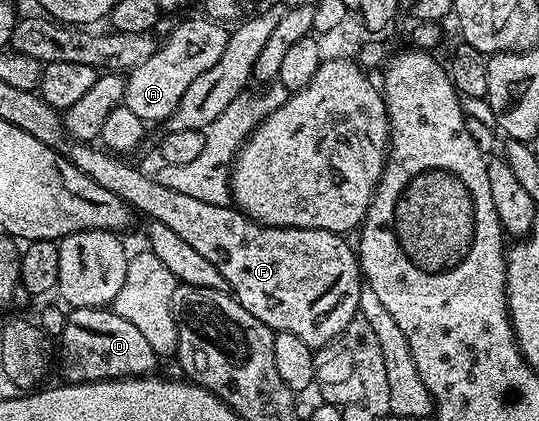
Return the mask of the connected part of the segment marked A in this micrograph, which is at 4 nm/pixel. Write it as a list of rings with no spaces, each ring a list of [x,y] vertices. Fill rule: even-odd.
[[[200,16],[189,17],[186,21],[184,19],[178,20],[177,26],[170,36],[158,44],[155,53],[149,59],[144,60],[142,64],[128,70],[125,77],[123,104],[131,111],[135,111],[135,115],[139,115],[139,119],[143,119],[146,123],[153,123],[153,121],[168,122],[169,117],[175,111],[175,107],[179,107],[179,99],[183,99],[183,91],[187,91],[187,87],[191,87],[191,83],[195,83],[195,79],[199,79],[199,75],[203,75],[203,71],[207,71],[207,67],[212,67],[219,60],[219,55],[223,55],[223,47],[227,47],[229,42],[226,26],[208,16]]]

